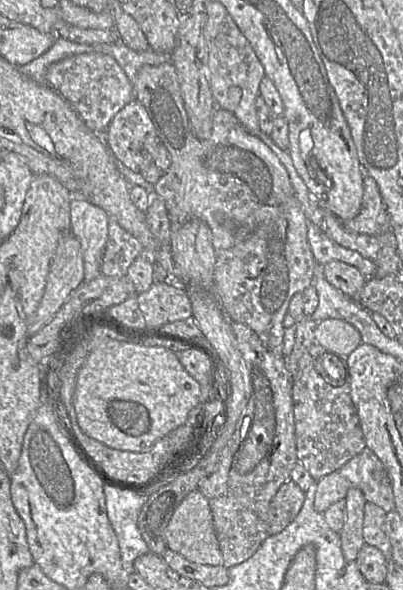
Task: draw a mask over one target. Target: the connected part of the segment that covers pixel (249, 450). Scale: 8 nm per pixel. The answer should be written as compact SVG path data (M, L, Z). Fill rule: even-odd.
M230 321L230 326L248 370L249 396L234 433L222 450L218 468L203 478L198 485L198 490L209 502L216 537L222 553L222 565L226 568L248 560L269 537L267 514L270 502L281 485L290 480L290 473L299 462L292 400L292 375L286 369L284 357L270 352L248 326L235 321Z

